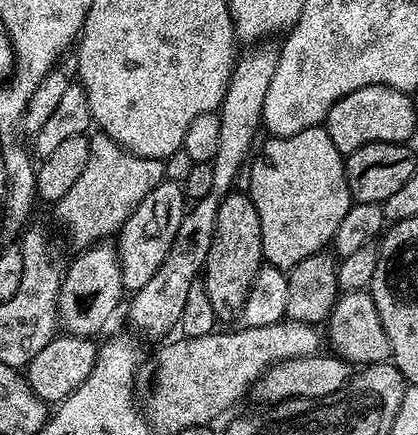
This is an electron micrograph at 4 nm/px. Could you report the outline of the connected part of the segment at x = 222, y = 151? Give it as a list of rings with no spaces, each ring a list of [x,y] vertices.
[[[263,48],[260,52],[247,52],[238,57],[237,63],[231,69],[231,77],[223,95],[223,103],[217,109],[221,122],[221,142],[217,142],[217,154],[210,161],[213,170],[212,195],[194,201],[186,209],[181,226],[171,241],[171,252],[157,266],[157,272],[141,290],[131,297],[131,305],[127,308],[127,316],[131,324],[143,336],[151,340],[162,341],[170,328],[174,329],[181,318],[181,310],[185,310],[185,298],[189,294],[189,286],[200,279],[207,263],[209,246],[215,222],[217,206],[220,198],[232,191],[235,171],[248,159],[247,147],[255,140],[255,131],[260,131],[265,106],[265,94],[269,94],[269,82],[273,82],[273,70],[277,70],[279,48]]]

